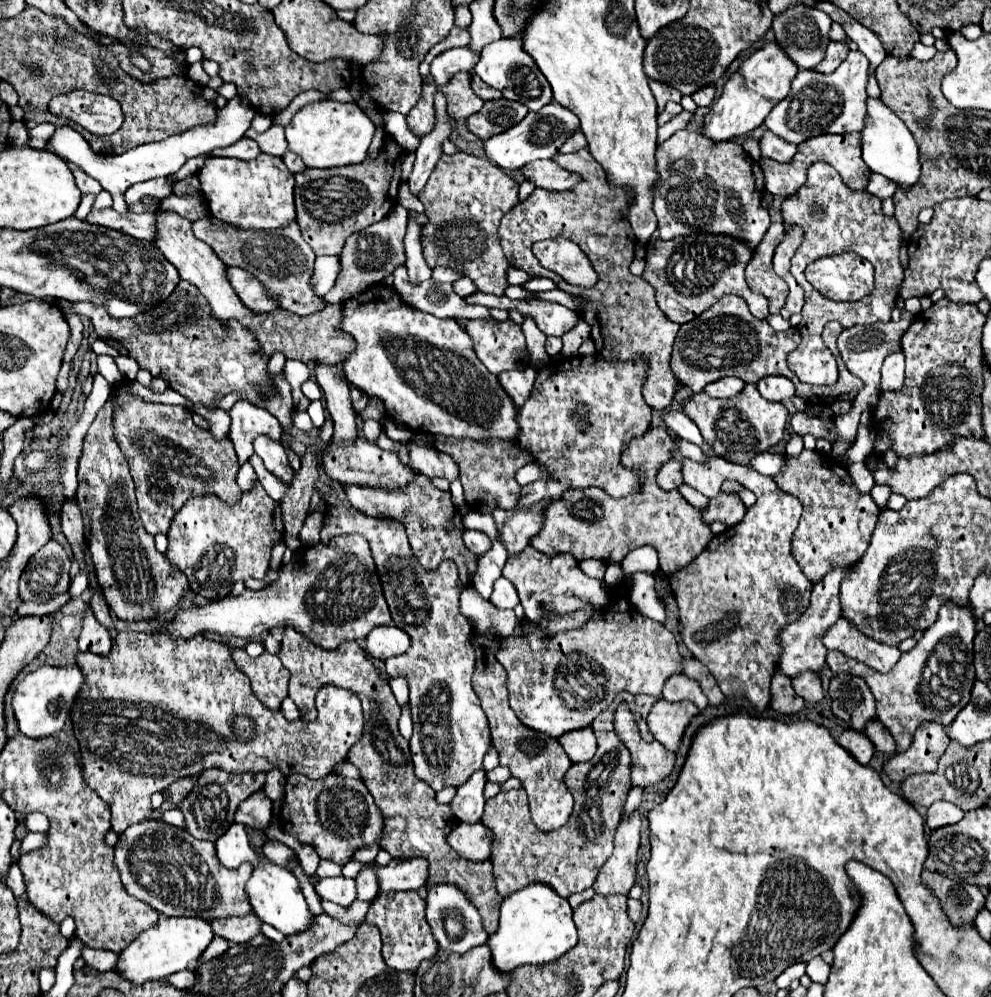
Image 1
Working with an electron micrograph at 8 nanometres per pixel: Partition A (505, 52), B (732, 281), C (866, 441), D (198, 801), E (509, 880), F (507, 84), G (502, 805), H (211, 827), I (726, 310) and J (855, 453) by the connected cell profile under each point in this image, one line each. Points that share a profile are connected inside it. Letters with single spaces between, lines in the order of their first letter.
A F
B
C J
D H
E G
I

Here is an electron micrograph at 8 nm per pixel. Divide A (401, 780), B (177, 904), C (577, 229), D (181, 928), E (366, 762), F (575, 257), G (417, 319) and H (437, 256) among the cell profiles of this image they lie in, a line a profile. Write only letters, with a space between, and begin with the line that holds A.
A E
B
C
D
F
G
H

